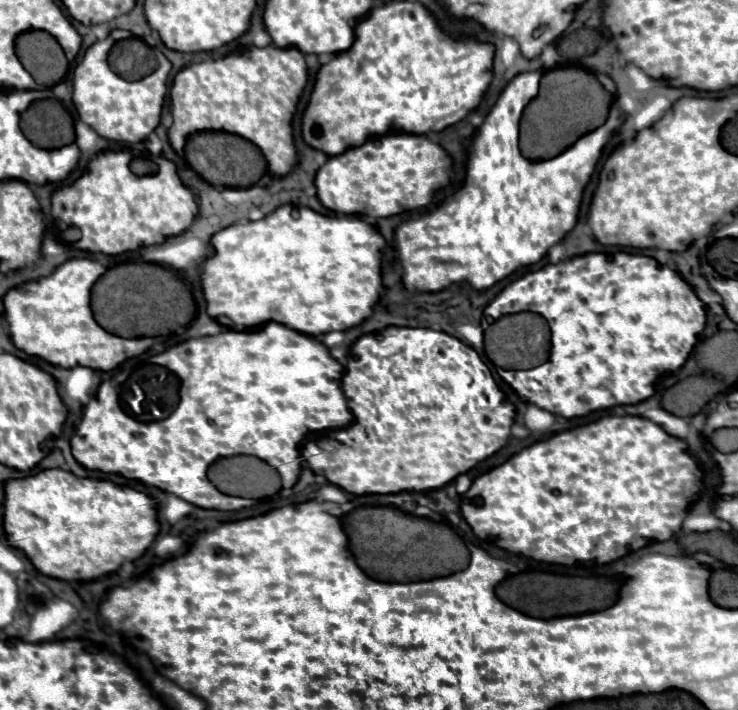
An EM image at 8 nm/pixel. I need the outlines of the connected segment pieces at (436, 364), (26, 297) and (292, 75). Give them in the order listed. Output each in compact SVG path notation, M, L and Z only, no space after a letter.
M386 327L378 333L368 333L362 335L348 353L346 367L344 367L344 377L342 377L342 391L346 397L348 407L354 413L354 423L350 427L338 429L338 431L324 431L324 435L314 435L304 441L302 445L302 459L308 463L308 467L316 475L324 475L330 483L336 487L354 493L354 495L366 495L366 493L400 493L400 491L428 491L428 489L438 489L456 479L458 475L466 473L472 469L478 461L484 461L492 453L496 453L510 437L510 425L514 421L514 405L504 399L504 393L498 389L490 369L486 363L480 359L480 355L464 345L460 339L444 333L444 331L434 331L434 329L410 329L410 327Z
M70 259L48 277L12 287L2 299L12 343L24 353L40 357L56 367L90 367L96 371L110 371L128 357L146 351L154 339L120 339L108 335L92 319L90 289L104 271L106 269L98 261Z
M276 45L262 49L244 47L240 53L216 61L190 63L174 77L170 89L174 123L168 129L168 141L182 155L186 135L196 131L228 131L252 141L262 151L268 171L284 177L296 165L290 119L306 79L304 55L296 49L280 49Z

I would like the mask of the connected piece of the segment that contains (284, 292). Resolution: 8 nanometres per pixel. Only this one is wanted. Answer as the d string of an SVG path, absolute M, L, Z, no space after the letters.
M282 205L278 207L274 213L266 215L260 221L248 221L242 225L230 225L222 231L218 231L212 237L212 247L214 247L214 255L210 255L204 263L202 263L202 273L200 273L200 283L202 283L202 291L204 291L204 299L206 299L206 313L216 319L216 317L226 317L226 319L216 319L222 325L234 329L234 331L242 331L246 327L252 325L260 325L266 321L276 321L282 323L298 333L306 333L306 335L324 335L330 331L344 331L350 329L354 325L360 325L366 317L370 317L372 313L372 305L378 301L378 293L382 289L382 277L380 277L380 249L384 247L384 237L366 221L362 219L346 219L346 217L328 217L328 215L320 215L316 211L312 211L310 207L296 207L296 205Z

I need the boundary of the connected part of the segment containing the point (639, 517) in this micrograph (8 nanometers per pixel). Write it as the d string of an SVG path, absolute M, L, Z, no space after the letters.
M608 415L542 439L476 477L466 491L460 513L476 537L492 541L510 553L554 565L574 565L578 561L604 565L624 557L634 539L642 539L642 543L666 541L680 531L686 507L702 487L700 479L702 471L686 453L684 441L668 435L648 419Z

